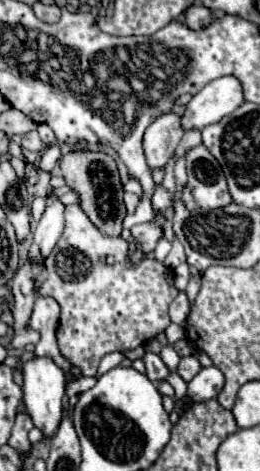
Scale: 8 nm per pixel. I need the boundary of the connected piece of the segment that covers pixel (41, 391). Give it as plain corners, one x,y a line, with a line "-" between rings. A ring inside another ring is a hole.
35,357
25,363
23,379
25,409
33,425
43,431
43,437
51,439
63,415
65,375
51,359

